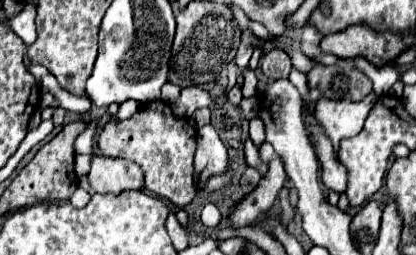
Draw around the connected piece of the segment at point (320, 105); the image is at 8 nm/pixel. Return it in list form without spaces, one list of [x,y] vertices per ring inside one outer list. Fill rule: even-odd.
[[[371,92],[361,102],[351,100],[329,100],[319,98],[313,108],[313,118],[331,140],[335,154],[339,154],[341,140],[353,138],[363,130],[365,118],[371,106],[377,102],[377,94]]]

